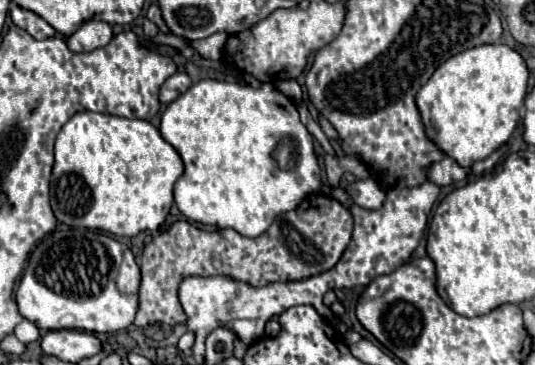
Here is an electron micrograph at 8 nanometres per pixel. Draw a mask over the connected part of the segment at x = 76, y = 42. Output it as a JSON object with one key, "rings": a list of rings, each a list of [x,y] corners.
{"rings":[[[85,21],[69,39],[67,47],[75,53],[81,51],[93,51],[101,45],[107,45],[113,37],[111,25],[105,21]]]}

